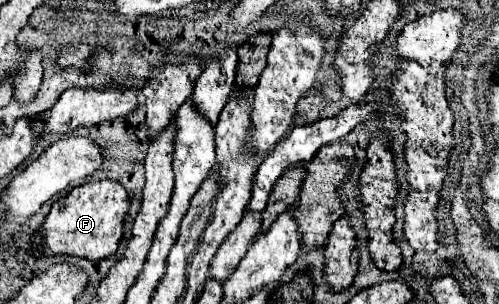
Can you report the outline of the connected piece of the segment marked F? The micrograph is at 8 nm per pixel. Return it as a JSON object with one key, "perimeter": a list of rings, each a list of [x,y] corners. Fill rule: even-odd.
{"perimeter":[[[95,181],[75,187],[69,195],[57,199],[45,217],[43,225],[31,237],[31,249],[37,257],[51,255],[75,255],[91,261],[113,255],[121,241],[123,219],[129,209],[127,193],[123,185],[113,181]]]}

